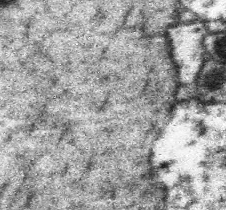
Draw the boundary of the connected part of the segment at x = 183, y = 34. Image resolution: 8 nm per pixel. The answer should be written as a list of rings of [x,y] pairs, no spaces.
[[[200,19],[169,29],[169,41],[173,43],[173,61],[179,69],[179,81],[191,91],[195,89],[191,99],[197,100],[198,77],[205,63],[203,54],[206,52],[201,41],[207,32],[205,21]]]

